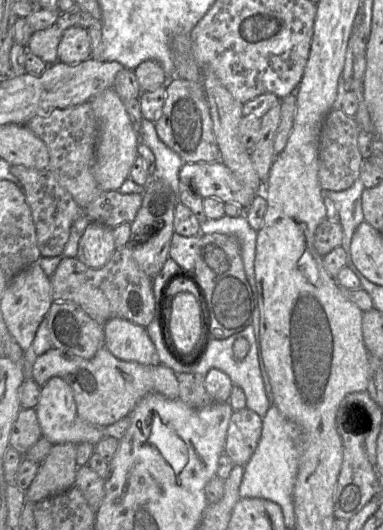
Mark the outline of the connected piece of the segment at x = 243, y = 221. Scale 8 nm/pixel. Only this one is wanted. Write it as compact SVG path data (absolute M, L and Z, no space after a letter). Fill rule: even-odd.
M245 215L223 217L211 220L207 219L200 224L200 234L222 233L234 236L241 247L241 255L244 265L244 270L251 286L252 294L257 292L255 279L255 255L257 231L253 230Z

